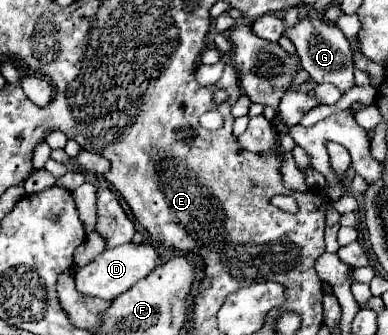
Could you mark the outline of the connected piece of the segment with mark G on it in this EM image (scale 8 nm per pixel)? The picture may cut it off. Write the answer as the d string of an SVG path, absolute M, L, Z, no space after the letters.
M304 18L296 26L286 28L284 34L292 40L296 46L296 52L300 56L302 68L310 74L312 80L320 82L330 82L340 88L340 92L346 92L348 88L355 85L354 62L352 62L352 52L350 52L350 42L346 36L340 32L338 26L330 26L324 20L310 20Z

